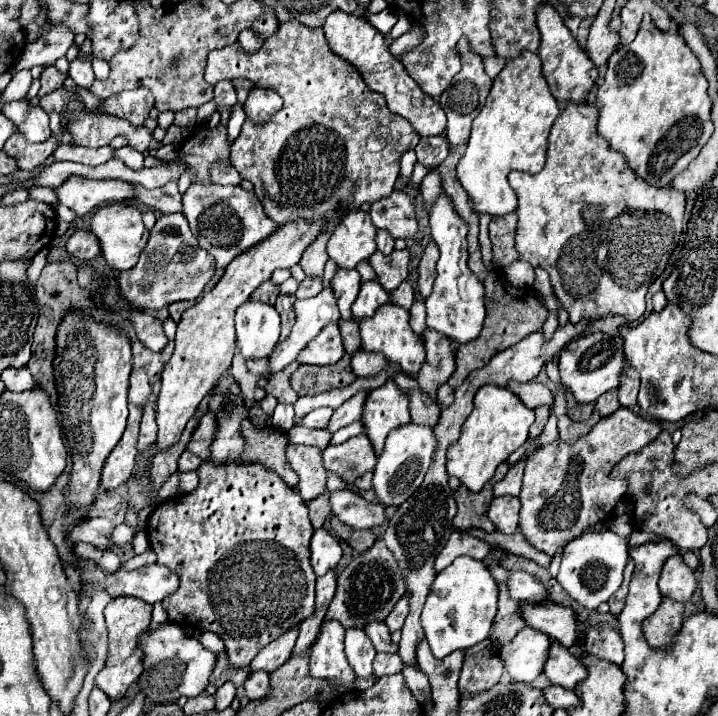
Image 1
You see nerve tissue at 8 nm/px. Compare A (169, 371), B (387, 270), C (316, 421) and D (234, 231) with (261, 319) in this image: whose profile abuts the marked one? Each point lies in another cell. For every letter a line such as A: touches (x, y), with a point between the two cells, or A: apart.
A: touches (234, 322)
B: apart
C: apart
D: apart

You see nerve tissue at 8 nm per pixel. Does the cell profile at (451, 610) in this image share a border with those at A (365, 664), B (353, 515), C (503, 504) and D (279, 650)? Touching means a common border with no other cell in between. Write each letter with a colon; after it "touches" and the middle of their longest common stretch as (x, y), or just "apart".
A: apart
B: apart
C: apart
D: apart

